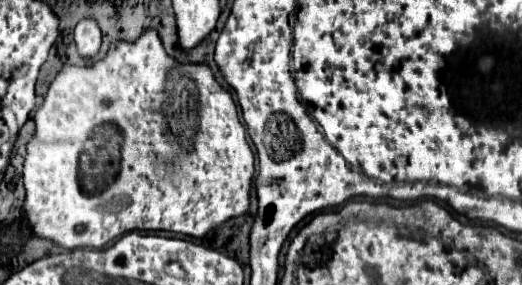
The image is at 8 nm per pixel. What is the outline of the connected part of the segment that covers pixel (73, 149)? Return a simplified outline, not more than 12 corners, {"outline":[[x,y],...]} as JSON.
{"outline":[[156,31],[64,65],[24,213],[100,249],[248,213],[210,67]]}

